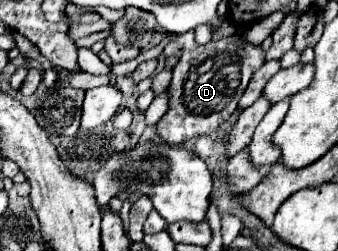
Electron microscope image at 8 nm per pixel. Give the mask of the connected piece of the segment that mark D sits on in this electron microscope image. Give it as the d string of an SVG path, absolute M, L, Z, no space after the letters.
M186 32L170 42L164 48L164 54L178 56L168 88L170 108L156 126L158 136L170 146L178 146L220 128L238 108L238 100L244 94L250 76L266 62L262 46L248 44L242 34L232 34L218 42L200 46L194 40L194 32Z

